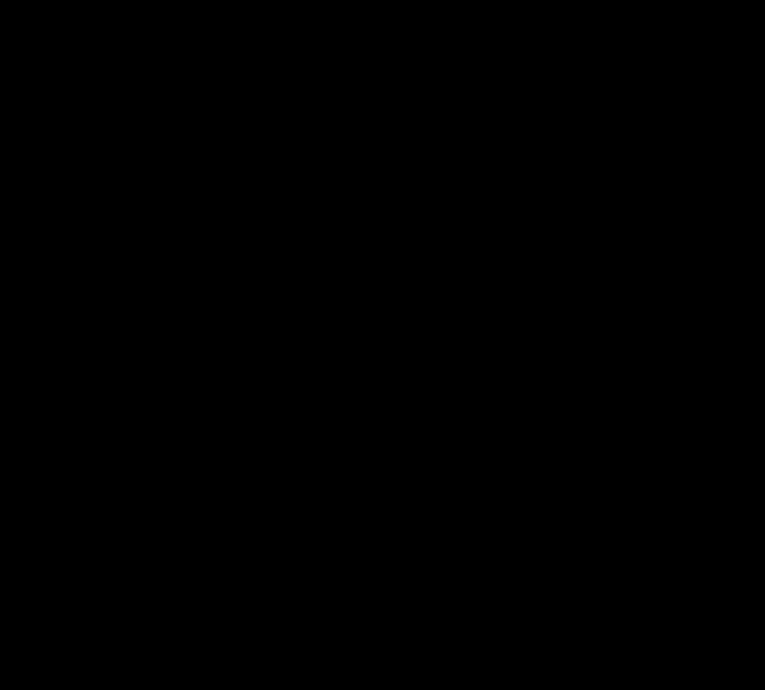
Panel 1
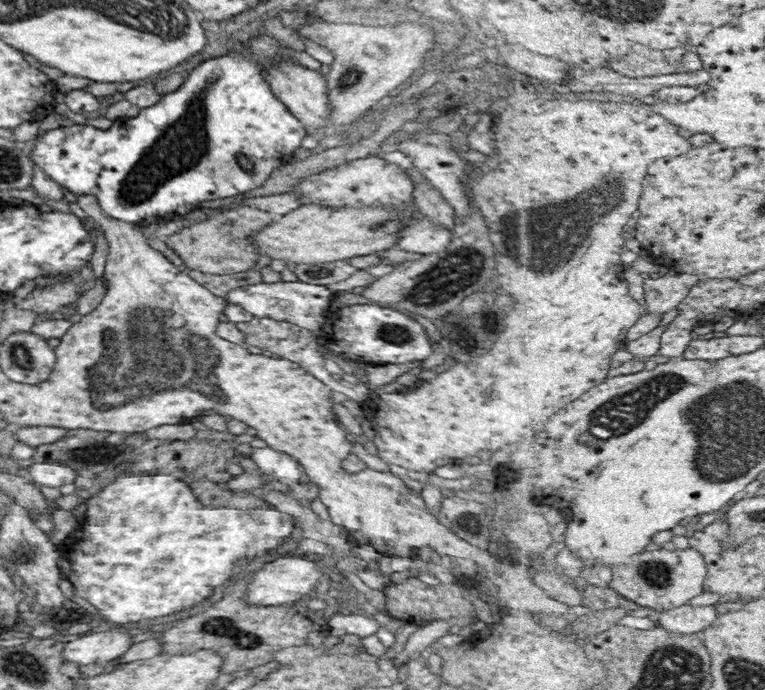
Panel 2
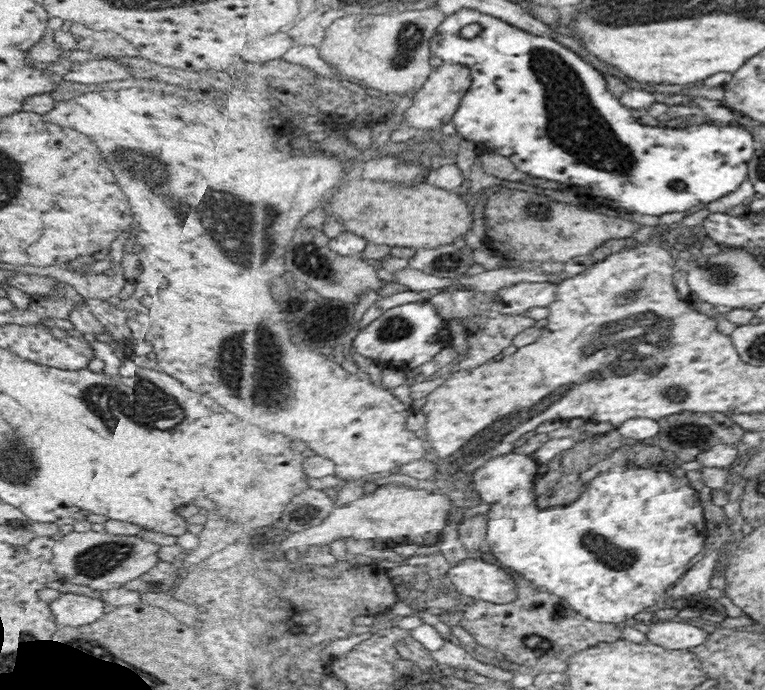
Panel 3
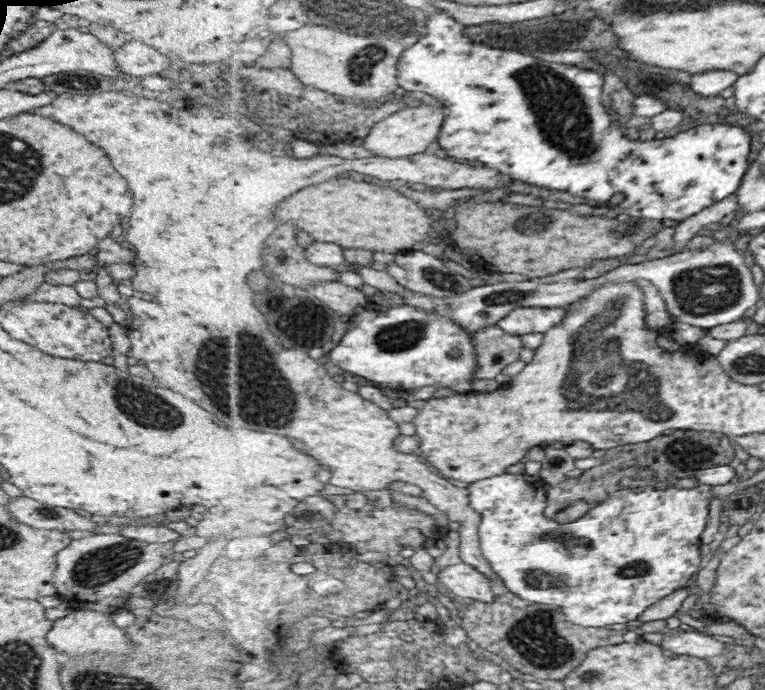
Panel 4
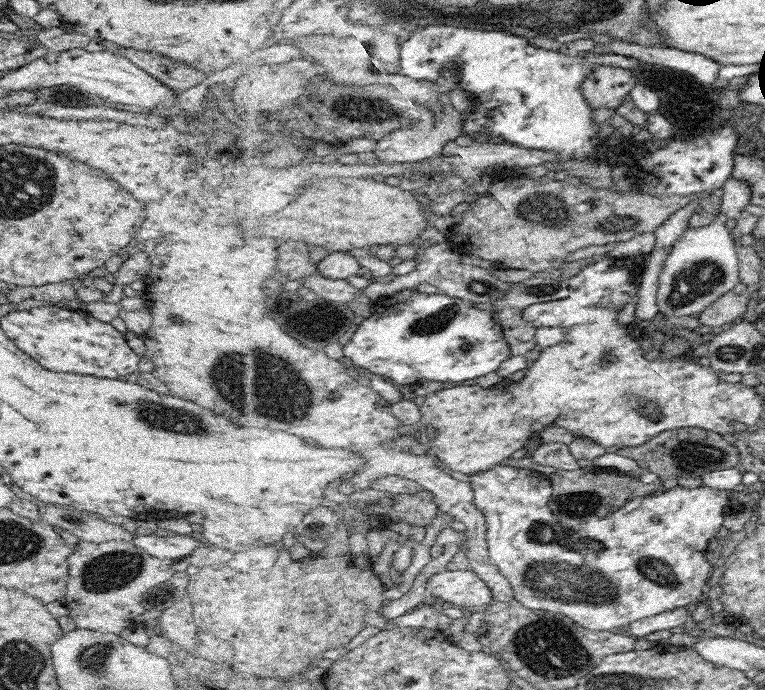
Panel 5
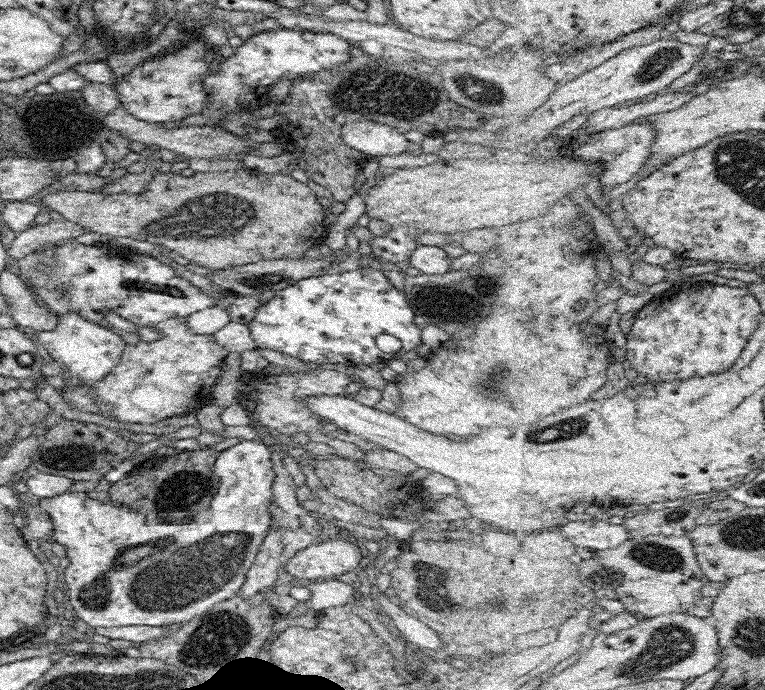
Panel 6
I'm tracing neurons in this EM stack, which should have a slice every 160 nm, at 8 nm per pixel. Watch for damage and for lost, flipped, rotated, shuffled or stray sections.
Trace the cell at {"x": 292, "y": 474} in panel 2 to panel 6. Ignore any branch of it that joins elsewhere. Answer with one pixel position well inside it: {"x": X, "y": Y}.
{"x": 121, "y": 570}

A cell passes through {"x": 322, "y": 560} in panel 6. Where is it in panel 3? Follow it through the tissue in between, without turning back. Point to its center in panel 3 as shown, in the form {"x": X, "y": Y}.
{"x": 477, "y": 580}

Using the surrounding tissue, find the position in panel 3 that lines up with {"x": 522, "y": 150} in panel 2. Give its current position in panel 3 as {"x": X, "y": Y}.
{"x": 256, "y": 142}

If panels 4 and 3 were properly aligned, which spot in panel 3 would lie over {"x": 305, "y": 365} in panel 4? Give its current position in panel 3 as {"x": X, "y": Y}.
{"x": 324, "y": 356}

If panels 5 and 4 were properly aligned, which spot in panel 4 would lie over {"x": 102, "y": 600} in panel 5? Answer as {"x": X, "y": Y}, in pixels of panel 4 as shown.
{"x": 95, "y": 590}

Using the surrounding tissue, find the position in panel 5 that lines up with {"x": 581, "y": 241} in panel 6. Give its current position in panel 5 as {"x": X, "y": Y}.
{"x": 175, "y": 259}

